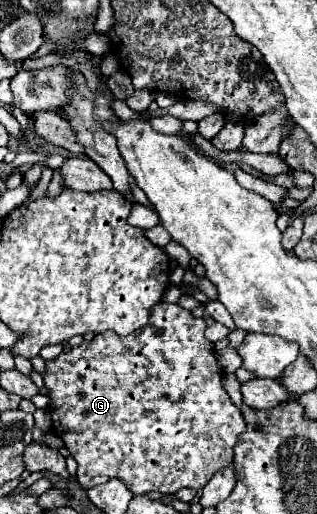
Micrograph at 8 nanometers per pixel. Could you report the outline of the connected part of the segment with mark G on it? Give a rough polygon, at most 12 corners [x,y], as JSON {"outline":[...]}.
{"outline":[[206,321],[46,361],[84,489],[202,489],[246,429]]}

